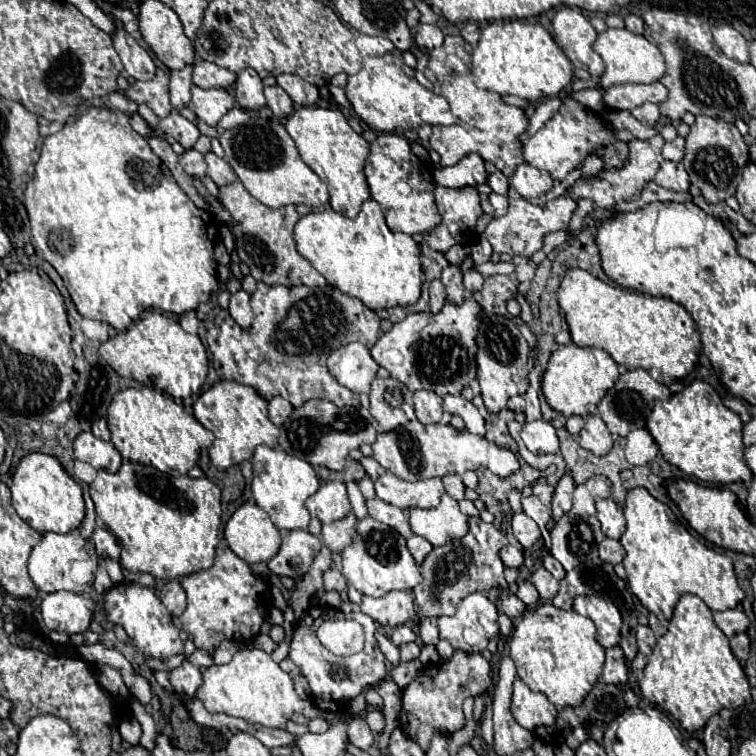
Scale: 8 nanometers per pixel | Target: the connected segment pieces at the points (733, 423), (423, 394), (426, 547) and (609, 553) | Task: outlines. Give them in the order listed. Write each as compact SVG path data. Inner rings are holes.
M701 379L687 385L681 393L671 395L667 401L657 401L647 419L647 431L659 445L663 459L679 471L713 485L751 481L751 469L743 461L745 445L741 441L741 429L739 415L729 411L717 391Z
M415 391L413 401L415 401L415 415L421 423L429 425L441 421L443 399L435 391Z
M411 535L411 537L407 539L407 547L409 547L409 551L411 551L413 559L417 561L417 565L421 565L421 563L423 563L423 559L425 559L425 555L433 549L433 547L431 547L431 543L429 543L427 539L419 537L419 535Z
M605 537L605 539L601 541L601 547L599 547L599 557L601 557L603 561L615 565L615 563L621 563L621 561L623 561L625 551L623 551L623 547L621 547L619 541Z

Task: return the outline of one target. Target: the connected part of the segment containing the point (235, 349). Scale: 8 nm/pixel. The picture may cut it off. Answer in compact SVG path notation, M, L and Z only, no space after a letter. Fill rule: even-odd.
M259 283L257 291L251 295L251 307L255 321L249 329L241 329L229 317L229 311L223 309L213 327L207 331L213 367L221 379L251 385L261 391L265 399L281 395L289 399L293 407L301 407L309 399L325 399L339 407L359 405L359 395L337 383L337 379L329 373L327 357L341 345L337 339L341 329L347 329L347 337L351 339L359 333L359 341L363 345L375 345L381 337L379 317L375 311L333 285L311 289L305 285L269 287Z

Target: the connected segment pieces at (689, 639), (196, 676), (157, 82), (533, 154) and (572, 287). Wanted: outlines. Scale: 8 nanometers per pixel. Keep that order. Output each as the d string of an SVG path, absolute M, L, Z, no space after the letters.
M691 593L679 599L675 613L669 621L669 629L663 637L657 639L657 645L653 647L653 653L649 655L649 663L640 672L638 684L647 701L651 701L655 707L669 713L673 719L677 719L681 727L687 731L697 731L705 727L709 717L713 717L721 709L737 709L741 705L751 703L747 675L741 663L731 653L729 639L715 625L711 609L697 595L691 595Z
M183 661L183 665L175 667L169 673L169 681L177 693L195 695L195 691L201 685L201 671L199 671L199 667L191 665L189 661Z
M157 69L155 79L133 83L127 89L125 97L137 101L139 105L145 103L159 117L169 115L171 113L171 103L169 103L169 73L165 69Z
M565 99L559 111L551 117L551 121L547 121L523 145L525 161L537 169L547 171L557 181L563 179L575 167L579 167L591 151L597 151L605 157L605 169L621 167L627 159L627 143L617 141L613 137L613 131L601 121L601 117L595 111L587 109L585 105L581 107L581 103L575 99Z
M569 269L559 287L559 307L569 323L569 331L575 345L595 347L607 351L615 363L627 369L647 369L653 379L669 385L675 379L683 379L698 364L701 352L701 339L693 317L685 311L683 305L667 297L651 297L623 287L613 287L585 269Z

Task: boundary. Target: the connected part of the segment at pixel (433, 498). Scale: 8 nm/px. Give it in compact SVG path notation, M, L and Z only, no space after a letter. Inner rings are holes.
M387 471L375 481L375 491L379 499L393 503L401 509L411 509L411 507L431 509L441 503L441 495L445 493L445 487L441 479L411 483L411 481L397 479L393 473Z

